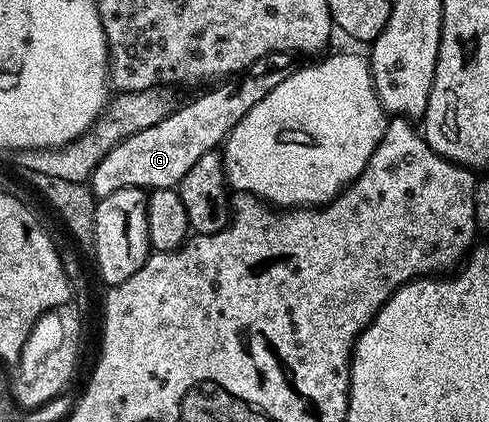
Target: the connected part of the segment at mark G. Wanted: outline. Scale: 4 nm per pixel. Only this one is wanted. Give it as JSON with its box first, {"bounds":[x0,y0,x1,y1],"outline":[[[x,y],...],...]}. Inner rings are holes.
{"bounds":[89,51,297,199],"outline":[[[286,51],[269,53],[265,58],[253,61],[253,65],[238,77],[216,82],[214,84],[216,87],[212,91],[197,96],[192,103],[187,103],[184,107],[183,104],[176,106],[173,114],[165,117],[165,121],[157,121],[157,125],[149,125],[149,129],[141,129],[141,133],[133,133],[127,139],[121,140],[115,148],[105,154],[104,159],[93,169],[89,180],[91,192],[99,199],[104,199],[109,197],[109,193],[117,193],[117,189],[129,189],[130,187],[178,188],[185,173],[189,173],[189,169],[193,169],[193,165],[197,165],[200,157],[216,150],[226,140],[227,134],[241,121],[241,117],[245,117],[245,113],[249,113],[249,109],[253,109],[253,105],[257,105],[257,101],[261,101],[261,97],[265,97],[273,89],[277,89],[277,85],[281,85],[281,81],[285,81],[285,77],[289,77],[291,72],[296,70],[297,63],[291,59],[294,58]]]}

